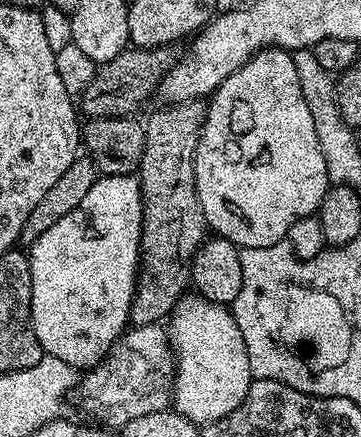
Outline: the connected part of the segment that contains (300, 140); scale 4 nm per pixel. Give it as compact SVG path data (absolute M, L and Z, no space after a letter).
M264 48L248 62L244 62L244 66L240 66L240 70L231 74L214 92L213 96L209 97L206 106L206 120L202 123L202 133L194 151L194 185L206 223L217 235L231 240L233 244L238 245L239 249L263 248L283 243L292 222L305 216L315 215L324 202L327 190L332 186L330 168L326 165L326 156L322 153L322 140L318 137L320 124L315 120L310 109L308 95L306 96L305 90L302 89L302 80L298 77L298 64L290 56L293 55L285 48Z

